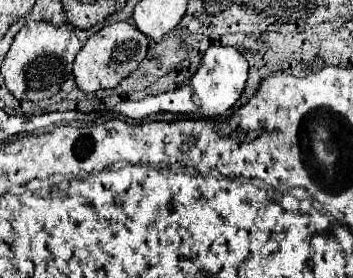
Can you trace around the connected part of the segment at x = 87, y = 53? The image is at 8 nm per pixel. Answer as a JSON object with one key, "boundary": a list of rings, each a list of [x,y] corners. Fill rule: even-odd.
{"boundary":[[[128,21],[104,25],[100,31],[88,37],[88,41],[74,59],[76,85],[86,93],[112,89],[140,65],[140,61],[146,57],[146,51],[148,51],[148,37],[142,31],[138,31],[136,25]]]}

